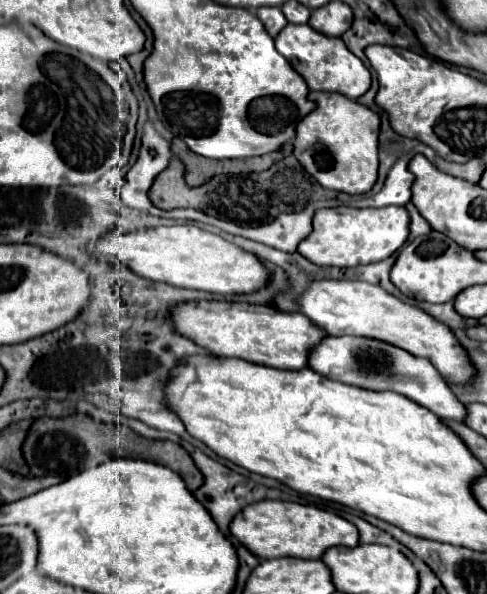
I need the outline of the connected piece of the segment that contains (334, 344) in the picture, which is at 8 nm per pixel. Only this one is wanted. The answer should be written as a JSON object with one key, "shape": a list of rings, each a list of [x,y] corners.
{"shape":[[[329,336],[315,348],[315,352],[311,354],[309,366],[315,372],[331,380],[339,380],[343,384],[369,388],[369,390],[399,392],[411,398],[413,402],[429,408],[441,420],[465,422],[465,416],[467,416],[465,404],[461,404],[459,398],[453,394],[453,390],[443,382],[443,376],[439,376],[439,372],[431,368],[431,362],[423,358],[415,358],[409,352],[399,350],[391,344],[369,340],[369,338],[359,338],[359,336],[339,336],[339,338]]]}

